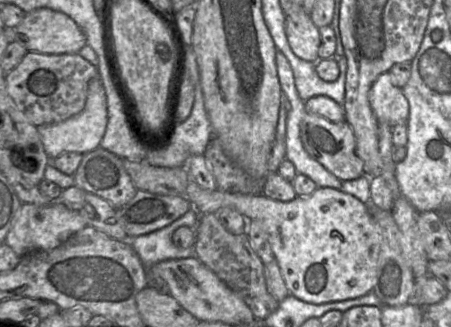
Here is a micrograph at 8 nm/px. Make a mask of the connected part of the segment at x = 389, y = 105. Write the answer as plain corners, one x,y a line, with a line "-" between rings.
390,74
379,75
369,91
369,102
379,123
394,126
407,122
409,103

